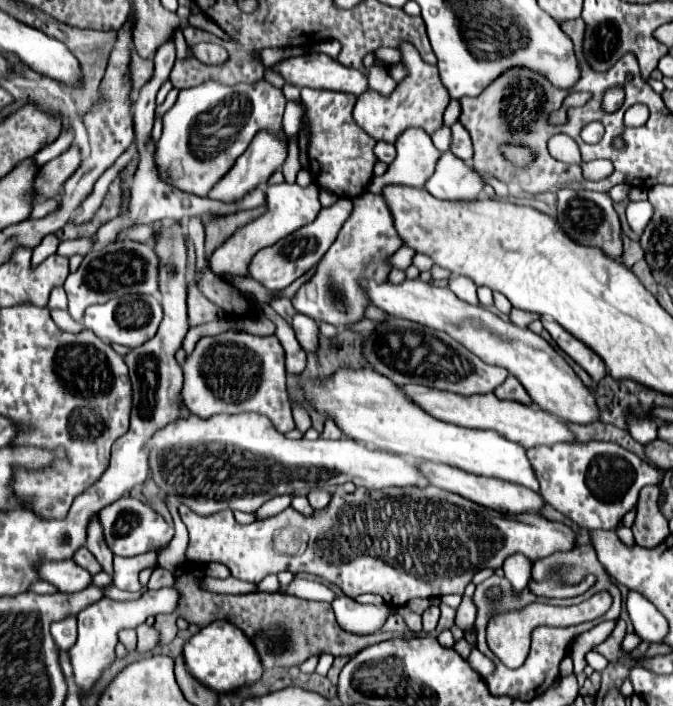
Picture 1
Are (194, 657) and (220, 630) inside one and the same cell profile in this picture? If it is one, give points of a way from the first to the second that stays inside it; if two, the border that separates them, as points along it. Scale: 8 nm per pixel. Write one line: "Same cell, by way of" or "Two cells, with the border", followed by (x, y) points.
Same cell, by way of (212, 650)

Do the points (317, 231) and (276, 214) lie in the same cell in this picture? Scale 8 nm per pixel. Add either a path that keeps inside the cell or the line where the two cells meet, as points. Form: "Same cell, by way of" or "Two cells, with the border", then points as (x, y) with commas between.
Two cells, with the border (250, 262), (254, 254), (257, 254), (261, 249), (278, 243), (281, 239), (285, 239), (285, 237), (297, 231), (297, 229), (312, 223), (322, 208)

